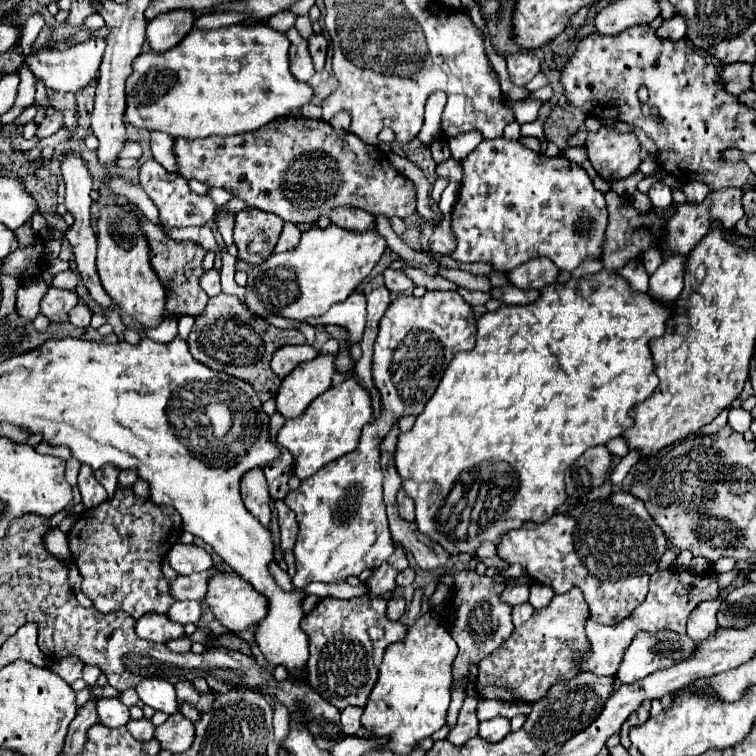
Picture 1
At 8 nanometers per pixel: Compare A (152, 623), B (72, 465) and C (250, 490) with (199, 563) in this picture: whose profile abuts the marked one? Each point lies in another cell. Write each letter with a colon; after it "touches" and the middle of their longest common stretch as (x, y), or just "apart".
A: apart
B: apart
C: apart

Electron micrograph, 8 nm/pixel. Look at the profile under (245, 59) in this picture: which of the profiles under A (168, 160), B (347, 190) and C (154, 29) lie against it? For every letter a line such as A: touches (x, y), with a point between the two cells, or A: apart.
A: touches (163, 132)
B: touches (233, 134)
C: touches (172, 47)

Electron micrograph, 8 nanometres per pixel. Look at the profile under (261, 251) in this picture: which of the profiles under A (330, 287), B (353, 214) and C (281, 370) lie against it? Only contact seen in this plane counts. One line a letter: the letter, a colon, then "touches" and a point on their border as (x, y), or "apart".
A: touches (264, 261)
B: apart
C: apart

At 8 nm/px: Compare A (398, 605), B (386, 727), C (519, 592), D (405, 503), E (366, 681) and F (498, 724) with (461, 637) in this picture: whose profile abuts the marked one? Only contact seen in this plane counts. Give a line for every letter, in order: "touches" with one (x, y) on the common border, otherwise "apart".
A: apart
B: touches (457, 652)
C: touches (502, 599)
D: apart
E: apart
F: apart

